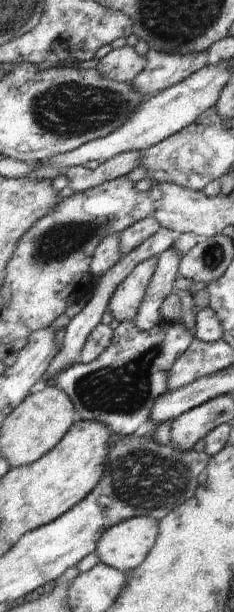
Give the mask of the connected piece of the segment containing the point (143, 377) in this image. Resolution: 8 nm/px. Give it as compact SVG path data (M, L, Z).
M125 321L114 330L109 348L92 363L75 363L60 372L53 381L53 385L63 389L75 403L79 419L99 421L106 424L115 436L128 437L139 434L151 420L153 407L158 398L169 393L170 368L176 360L185 354L191 346L193 334L183 326L183 323L157 324L148 331L142 331L134 321Z

